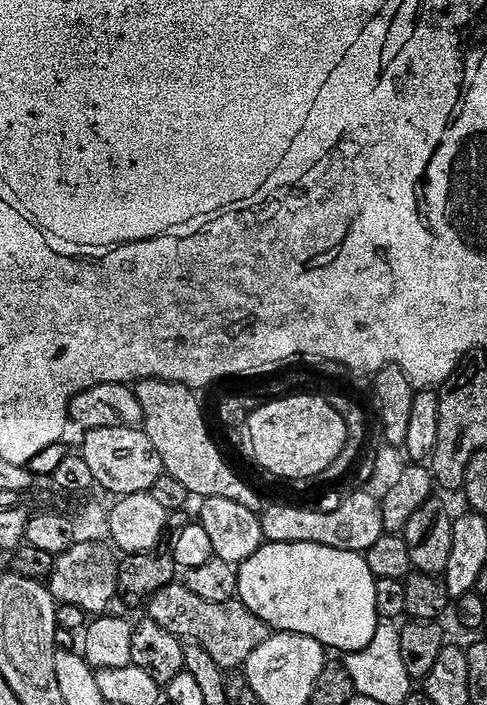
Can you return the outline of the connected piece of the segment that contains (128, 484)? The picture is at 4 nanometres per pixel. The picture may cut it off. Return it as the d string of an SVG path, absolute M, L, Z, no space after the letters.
M106 427L87 431L80 454L86 458L93 471L97 487L104 488L115 497L151 491L156 478L163 475L160 453L142 428Z

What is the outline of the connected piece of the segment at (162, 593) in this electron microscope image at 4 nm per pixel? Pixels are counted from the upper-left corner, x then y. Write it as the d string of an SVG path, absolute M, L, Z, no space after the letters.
M173 582L158 590L158 594L147 601L146 608L147 619L158 622L158 626L170 630L170 634L179 636L181 641L202 646L223 670L243 669L250 654L254 654L254 650L258 650L258 646L262 646L262 642L266 642L270 635L268 625L239 598L208 602L192 594L184 582Z

